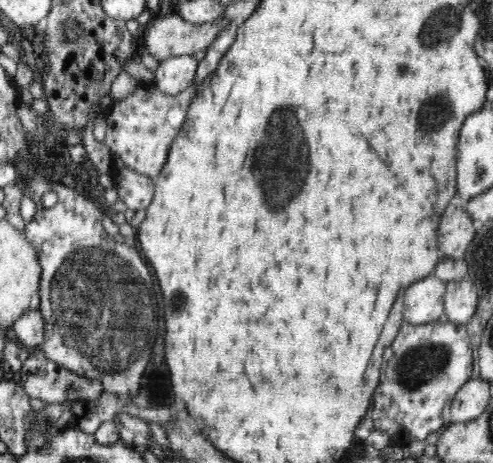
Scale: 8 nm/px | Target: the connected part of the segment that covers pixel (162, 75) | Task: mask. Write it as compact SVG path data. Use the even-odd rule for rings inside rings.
M194 55L173 56L163 60L154 72L159 94L178 94L195 80L198 60Z

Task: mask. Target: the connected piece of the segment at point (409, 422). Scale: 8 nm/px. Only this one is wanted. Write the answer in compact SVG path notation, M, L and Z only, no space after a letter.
M404 320L400 326L398 334L396 334L396 338L394 338L394 341L386 347L386 352L384 352L384 362L381 364L379 383L373 392L370 406L372 408L372 410L370 410L370 416L372 416L372 420L374 421L375 429L388 434L388 437L394 443L398 443L400 440L406 440L406 438L408 438L408 440L424 440L428 434L439 432L440 430L442 431L442 428L446 428L446 424L450 424L449 406L452 404L456 393L470 380L471 372L472 349L469 334L467 333L465 325L460 323L452 323L450 321L432 321L426 324L413 325Z

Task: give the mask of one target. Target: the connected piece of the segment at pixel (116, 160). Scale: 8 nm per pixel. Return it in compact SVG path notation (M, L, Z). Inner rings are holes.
M112 154L113 165L109 175L116 184L118 199L122 200L130 210L144 210L152 202L154 196L153 179L140 174L120 159L120 155Z

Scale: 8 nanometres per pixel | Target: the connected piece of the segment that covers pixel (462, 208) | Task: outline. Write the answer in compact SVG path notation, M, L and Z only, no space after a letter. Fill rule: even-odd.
M457 192L442 213L437 235L441 257L463 260L464 252L477 234L466 209L467 201Z

